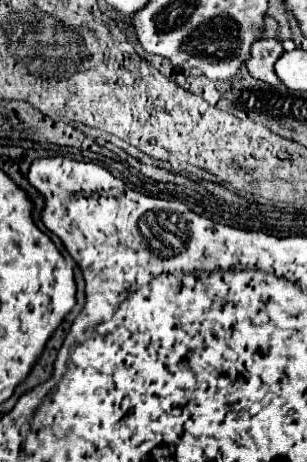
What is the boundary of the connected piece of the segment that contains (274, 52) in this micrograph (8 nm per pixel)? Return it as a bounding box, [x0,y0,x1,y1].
[246,40,284,86]

